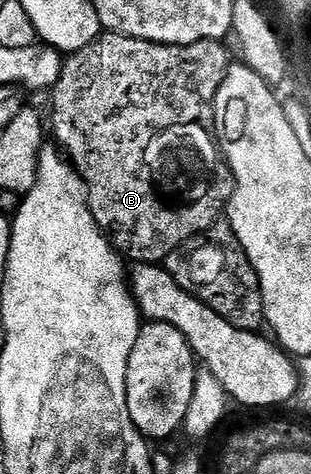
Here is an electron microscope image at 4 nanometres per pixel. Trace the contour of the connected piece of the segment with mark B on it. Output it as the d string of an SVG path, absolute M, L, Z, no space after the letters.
M104 33L90 42L85 48L74 51L64 61L63 71L57 84L50 91L51 118L49 114L49 130L55 133L54 141L58 149L65 152L79 177L83 179L87 201L95 223L100 230L111 239L120 255L132 258L135 264L159 264L170 259L171 254L182 242L187 242L204 230L211 229L224 217L225 211L235 194L235 177L227 166L219 143L212 133L213 107L215 97L227 75L229 59L222 41L194 42L188 46L162 46L160 42L146 42L140 38L130 38L124 34Z

